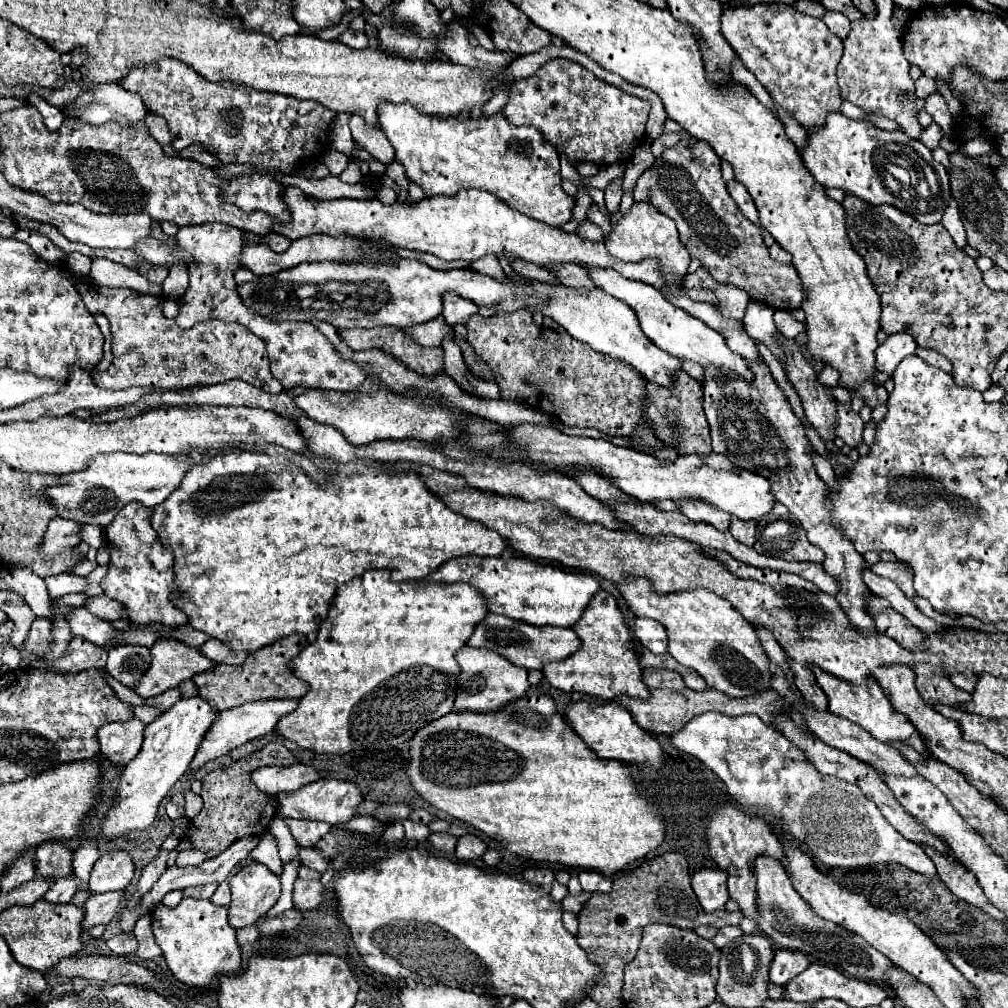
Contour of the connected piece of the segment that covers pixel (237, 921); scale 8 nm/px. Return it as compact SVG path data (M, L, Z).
M261 863L245 865L237 875L231 877L231 905L229 923L235 929L255 925L279 899L281 883L275 873L271 873Z

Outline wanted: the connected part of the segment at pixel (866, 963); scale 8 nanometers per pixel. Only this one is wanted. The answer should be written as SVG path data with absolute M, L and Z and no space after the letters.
M759 855L753 861L753 875L757 879L757 925L773 943L777 943L783 949L801 951L809 955L813 961L835 965L839 971L851 977L887 985L885 971L889 971L893 963L889 963L889 959L877 949L873 949L863 937L843 929L837 923L817 917L811 905L805 903L803 897L793 889L789 877L785 875L785 869L777 859L769 855Z

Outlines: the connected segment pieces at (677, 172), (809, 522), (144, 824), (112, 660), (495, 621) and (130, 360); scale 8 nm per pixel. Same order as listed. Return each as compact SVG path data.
M687 137L675 147L665 149L665 153L637 179L633 197L635 201L651 203L663 215L671 217L691 259L699 259L701 267L719 283L733 283L749 291L751 299L765 301L773 309L791 311L801 307L803 289L797 271L769 257L763 243L763 227L745 219L737 203L733 203L723 185L721 159L709 143Z
M757 359L747 363L749 371L753 373L753 381L737 377L737 373L723 373L715 367L705 367L703 375L703 411L709 421L711 437L713 437L713 451L725 455L735 467L753 471L757 475L765 475L765 479L773 481L773 493L777 501L783 503L791 517L797 519L807 539L817 545L825 553L823 571L831 575L839 591L835 595L837 603L849 617L851 625L865 635L875 635L873 615L869 613L869 599L873 593L863 581L863 569L867 567L861 553L855 551L853 543L843 535L841 529L835 527L831 517L831 501L827 497L825 483L819 479L815 465L813 465L813 447L807 439L807 431L803 421L793 413L787 397L775 383L769 373L765 361Z
M197 695L189 699L183 697L169 711L165 711L161 717L145 727L143 747L139 755L123 769L113 809L109 809L101 821L101 831L107 841L125 837L133 831L145 831L155 821L159 803L189 769L189 763L193 761L193 755L197 753L197 747L215 715L217 711L205 699Z
M119 645L109 649L109 659L105 669L119 683L133 689L137 687L139 679L145 675L149 665L151 665L151 653L147 647Z
M487 613L481 623L475 625L473 635L467 641L469 647L479 647L479 649L489 649L499 655L503 655L507 661L513 665L525 667L525 669L541 669L545 661L561 661L569 657L569 653L577 651L581 641L575 637L571 629L565 627L529 627L529 623L513 621L503 615L493 615Z
M91 281L91 285L75 285L81 291L81 297L85 299L85 305L91 313L101 313L111 323L113 333L113 363L105 373L91 373L93 383L103 389L129 389L129 387L161 387L161 389L185 389L193 385L217 385L229 379L243 379L255 387L263 387L267 393L281 393L283 385L271 375L269 363L267 363L267 351L265 343L257 339L251 331L245 331L239 323L225 323L225 321L205 321L197 323L191 329L177 327L175 319L167 319L161 311L163 297L155 295L141 295L133 289L115 289L107 287L101 293L101 287Z

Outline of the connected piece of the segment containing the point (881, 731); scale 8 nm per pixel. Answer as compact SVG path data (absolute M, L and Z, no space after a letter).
M811 665L811 671L815 673L817 677L817 683L819 687L825 691L827 699L829 699L829 711L835 713L835 715L841 715L857 725L861 725L865 731L869 731L877 741L883 741L883 743L891 743L891 741L899 741L899 743L909 743L911 747L917 747L921 749L921 753L927 753L925 751L925 745L921 741L921 737L917 735L915 727L897 711L893 711L893 705L891 701L887 699L887 695L883 693L883 689L877 683L874 678L869 678L865 684L856 685L845 681L845 679L837 679L825 671L821 671L819 667Z

